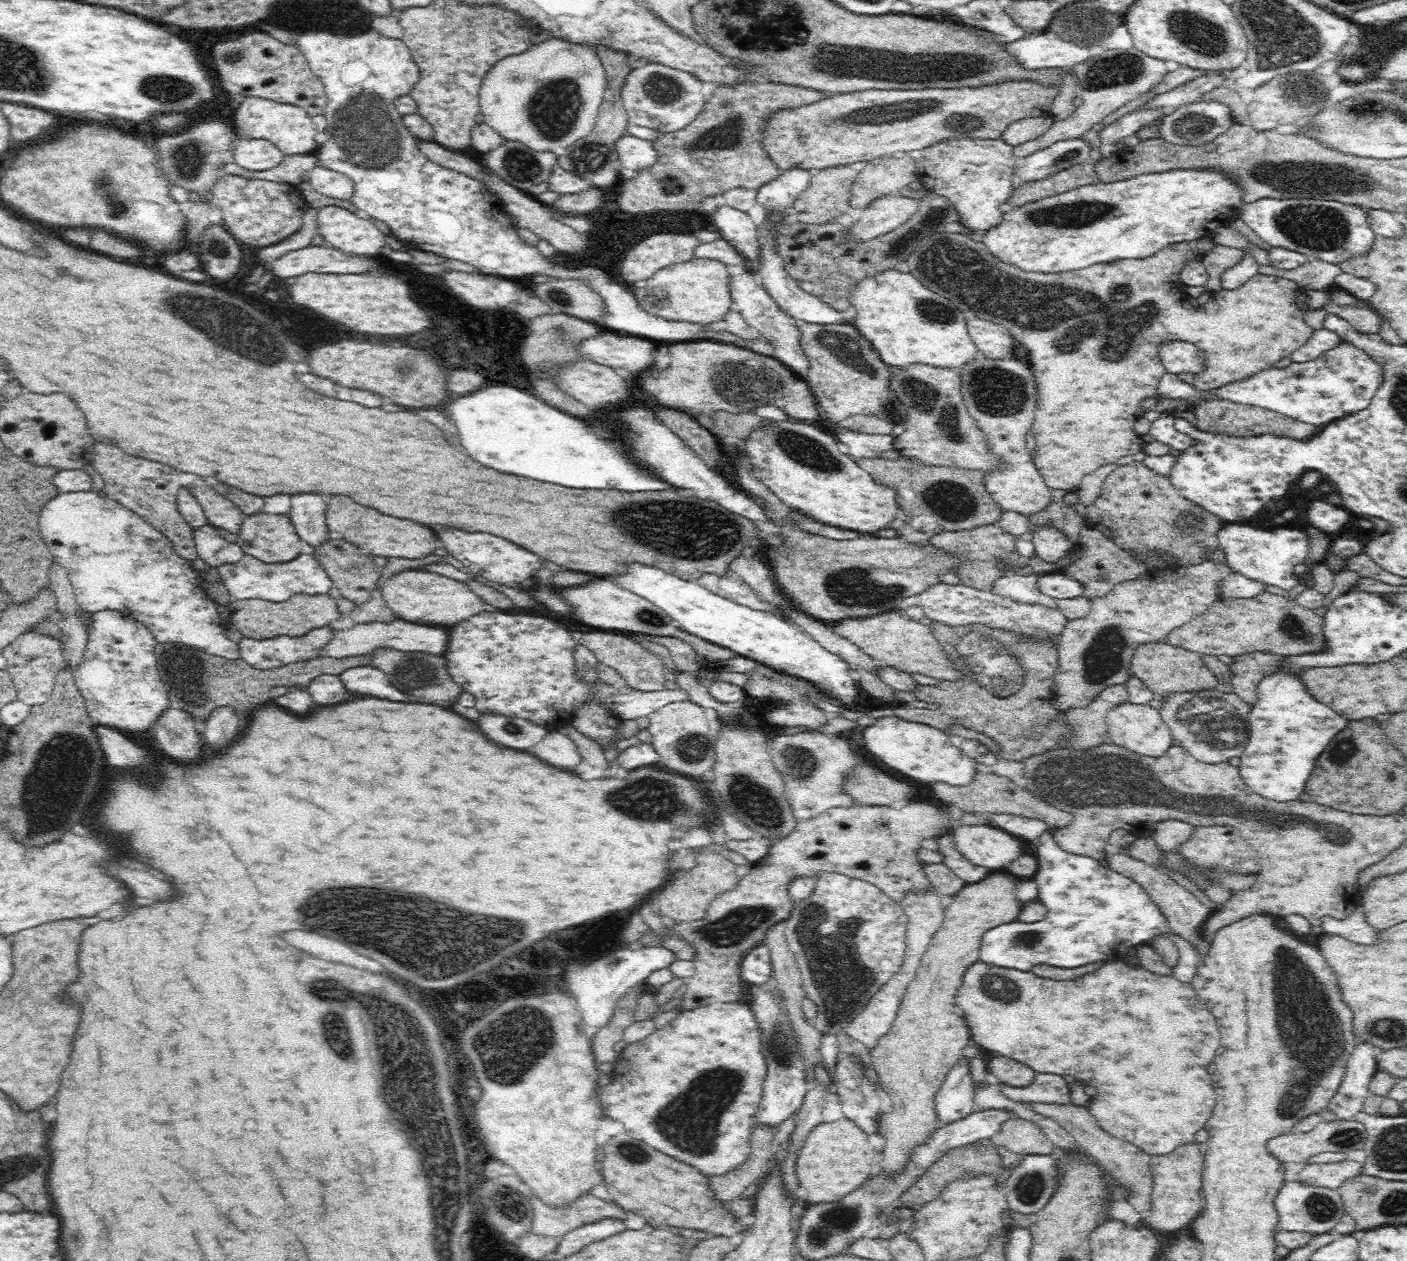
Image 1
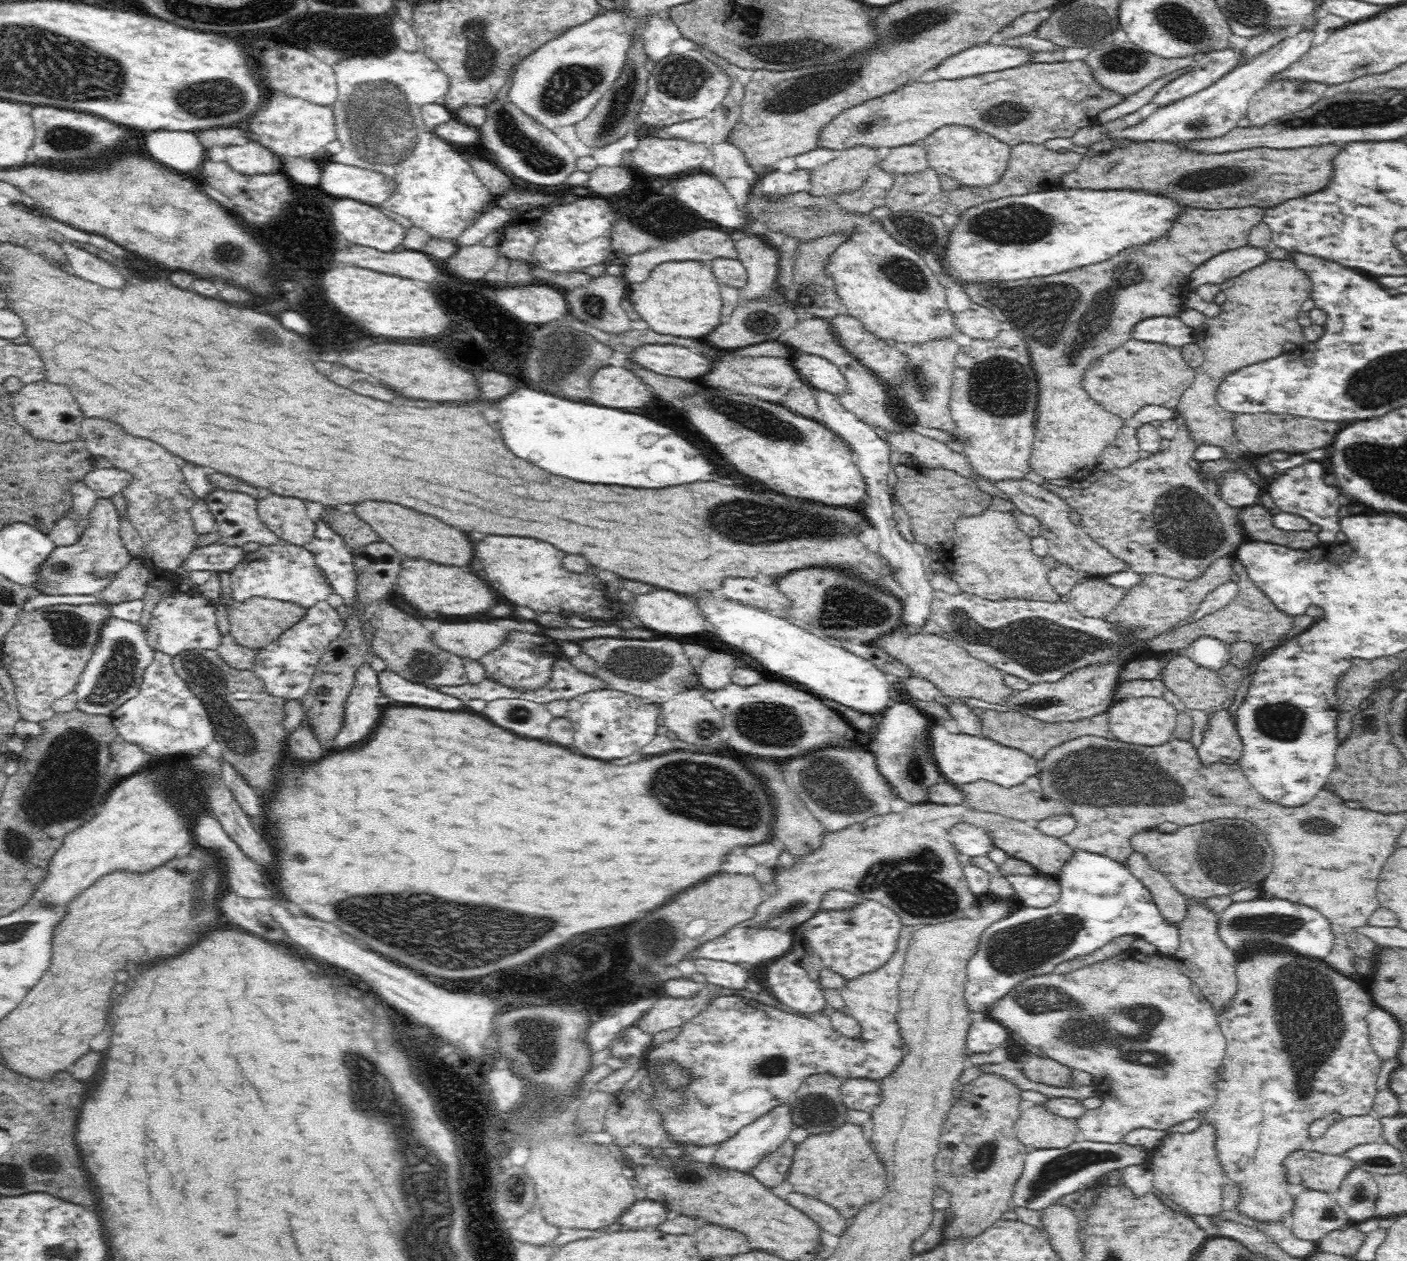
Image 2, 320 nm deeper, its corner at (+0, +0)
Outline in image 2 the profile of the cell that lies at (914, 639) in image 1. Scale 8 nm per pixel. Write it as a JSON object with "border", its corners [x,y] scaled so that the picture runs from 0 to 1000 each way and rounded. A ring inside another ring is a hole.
{"border":[[[637,499],[627,503],[620,511],[641,526],[649,536],[660,539],[670,550],[677,554],[695,554],[699,557],[711,558],[712,554],[721,549],[721,546],[714,542],[713,533],[699,523],[692,522],[684,512],[680,512],[671,504],[656,500],[646,501],[645,504],[640,504]]]}

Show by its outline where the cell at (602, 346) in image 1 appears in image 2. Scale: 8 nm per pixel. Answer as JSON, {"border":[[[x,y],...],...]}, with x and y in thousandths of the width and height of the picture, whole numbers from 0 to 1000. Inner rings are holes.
{"border":[[[456,273],[447,279],[446,285],[455,292],[488,301],[495,301],[495,298],[505,292],[505,287],[499,282],[476,273]]]}

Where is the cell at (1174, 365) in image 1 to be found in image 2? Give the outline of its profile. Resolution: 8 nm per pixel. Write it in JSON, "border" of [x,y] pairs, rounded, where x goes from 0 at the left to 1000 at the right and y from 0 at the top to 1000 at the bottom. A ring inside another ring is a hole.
{"border":[[[837,251],[814,252],[806,259],[805,268],[832,276],[840,276],[849,271],[848,260],[840,256]]]}

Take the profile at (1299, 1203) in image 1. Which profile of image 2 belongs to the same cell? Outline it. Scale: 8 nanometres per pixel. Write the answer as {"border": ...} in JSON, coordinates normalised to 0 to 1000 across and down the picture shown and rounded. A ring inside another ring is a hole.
{"border":[[[928,943],[920,948],[918,967],[918,979],[932,985],[961,971],[947,947],[934,943]]]}

